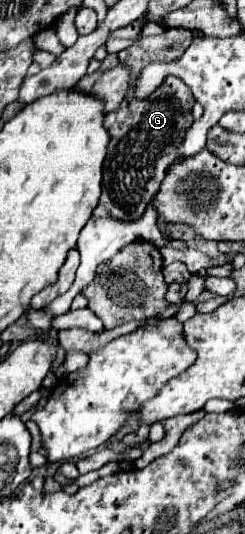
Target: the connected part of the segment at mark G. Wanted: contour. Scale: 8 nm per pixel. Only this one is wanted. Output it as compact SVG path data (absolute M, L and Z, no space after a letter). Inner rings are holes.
M170 76L148 100L136 100L132 92L128 92L118 110L106 114L104 126L110 134L110 142L102 166L102 196L94 216L114 216L122 220L142 216L194 120L192 106L194 96L190 88L180 78Z

